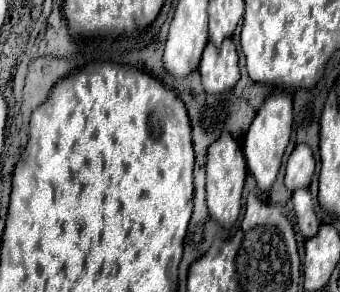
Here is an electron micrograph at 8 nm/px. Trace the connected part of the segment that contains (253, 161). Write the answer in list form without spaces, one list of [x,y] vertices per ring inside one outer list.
[[[282,93],[268,95],[266,101],[262,103],[262,107],[256,111],[256,117],[254,117],[254,121],[244,137],[244,145],[242,145],[248,171],[250,171],[250,175],[254,175],[254,179],[262,191],[268,191],[272,187],[272,183],[276,181],[280,161],[282,161],[284,149],[290,139],[290,129],[292,129],[292,99]]]

